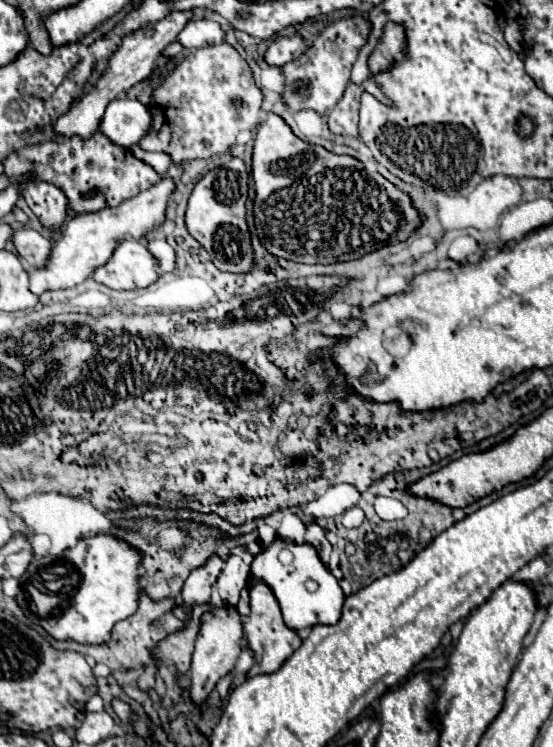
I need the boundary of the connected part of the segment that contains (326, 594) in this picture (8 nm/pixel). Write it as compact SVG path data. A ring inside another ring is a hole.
M276 537L270 549L262 549L262 553L254 557L252 575L262 583L266 583L276 595L286 627L300 631L320 623L330 623L330 625L338 623L342 613L344 593L336 577L320 563L320 557L316 555L314 547L308 547L306 543L288 545L280 537Z

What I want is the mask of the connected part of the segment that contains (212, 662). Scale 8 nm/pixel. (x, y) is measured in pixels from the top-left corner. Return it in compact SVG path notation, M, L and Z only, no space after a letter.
M222 607L222 609L212 609L212 613L204 613L202 617L202 627L196 639L196 649L192 655L192 667L188 671L190 675L190 701L196 707L202 707L204 701L208 701L210 693L214 691L216 683L226 677L232 669L234 663L242 651L242 621L240 615L234 607Z

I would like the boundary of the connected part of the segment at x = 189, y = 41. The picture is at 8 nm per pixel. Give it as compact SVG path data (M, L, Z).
M188 21L186 27L178 33L176 41L184 49L196 49L196 47L208 47L208 45L218 45L224 41L224 31L220 29L218 23L214 21Z

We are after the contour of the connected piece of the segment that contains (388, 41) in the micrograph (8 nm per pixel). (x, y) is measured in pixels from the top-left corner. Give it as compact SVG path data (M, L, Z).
M388 23L384 29L384 37L378 43L376 51L370 55L368 65L372 73L380 73L382 69L390 67L394 61L402 59L406 53L406 33L400 25Z

